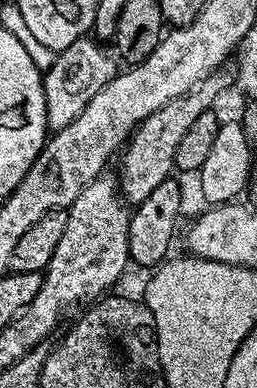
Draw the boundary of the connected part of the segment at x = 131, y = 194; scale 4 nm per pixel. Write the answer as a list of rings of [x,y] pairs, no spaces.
[[[220,67],[203,81],[198,81],[188,93],[165,103],[165,107],[153,111],[153,115],[149,115],[141,124],[135,126],[134,133],[131,134],[121,153],[123,166],[120,167],[119,173],[117,172],[124,201],[132,206],[139,205],[155,188],[169,180],[175,169],[175,156],[177,147],[181,144],[181,135],[185,135],[191,124],[201,114],[208,112],[214,106],[211,104],[227,88],[231,89],[235,84],[236,74],[230,68],[227,70],[227,67]]]

